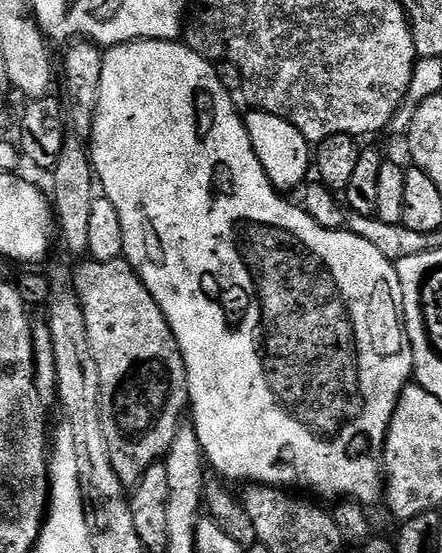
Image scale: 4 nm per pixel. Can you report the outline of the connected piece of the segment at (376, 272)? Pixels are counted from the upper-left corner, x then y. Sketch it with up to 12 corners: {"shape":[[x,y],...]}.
{"shape":[[186,43],[89,138],[220,478],[371,507],[396,262],[265,175]]}

